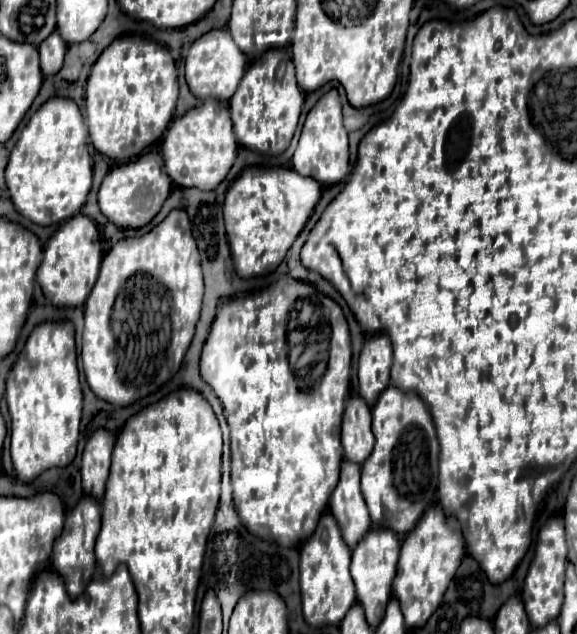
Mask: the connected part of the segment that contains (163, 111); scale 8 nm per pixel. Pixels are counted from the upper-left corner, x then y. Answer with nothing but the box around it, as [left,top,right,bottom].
[85,36,177,162]

